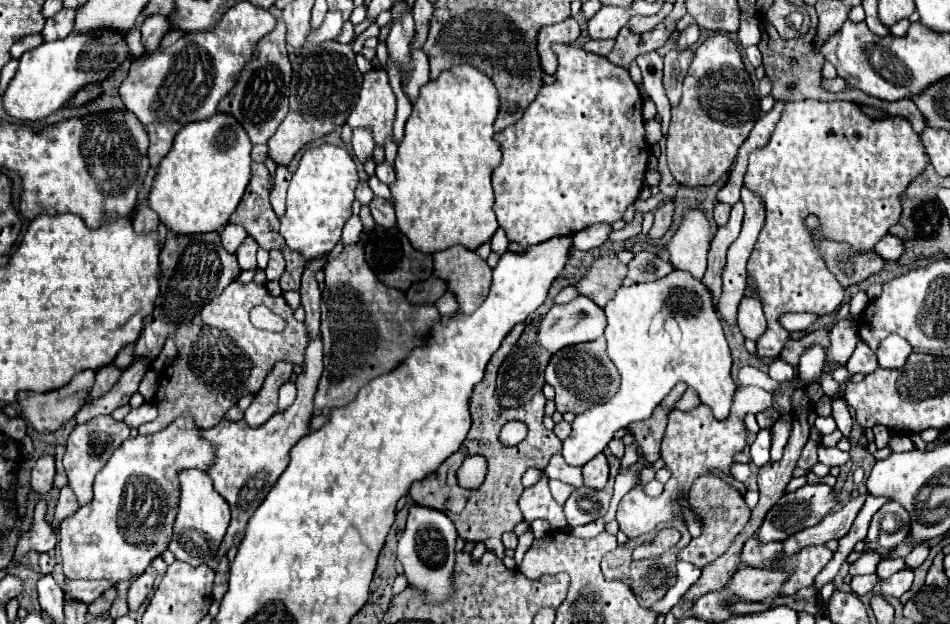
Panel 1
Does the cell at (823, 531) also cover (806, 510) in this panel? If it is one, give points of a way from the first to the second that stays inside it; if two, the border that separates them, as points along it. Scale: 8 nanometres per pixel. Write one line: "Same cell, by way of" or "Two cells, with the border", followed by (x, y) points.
Two cells, with the border (782, 541), (793, 536), (796, 532), (804, 530), (804, 528), (816, 526), (818, 522), (821, 522), (833, 511)

